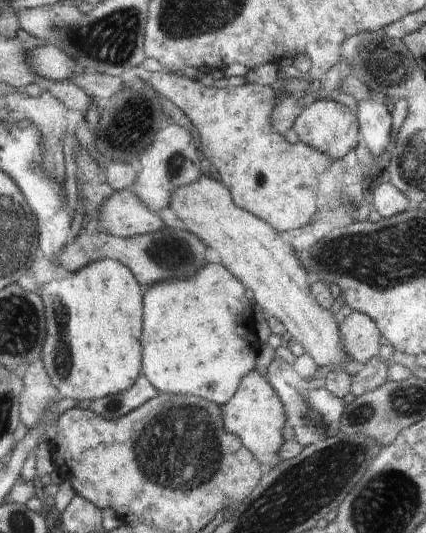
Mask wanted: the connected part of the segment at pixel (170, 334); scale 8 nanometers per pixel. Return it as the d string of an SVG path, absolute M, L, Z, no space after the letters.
M206 263L191 279L171 279L171 281L161 281L161 283L153 283L143 288L143 339L141 339L141 347L143 347L143 369L141 373L147 377L149 383L157 389L160 393L167 394L187 394L197 396L207 401L223 406L227 403L239 387L241 378L255 370L255 363L257 363L257 356L260 350L261 342L257 337L257 317L255 306L251 304L249 297L247 297L246 287L235 277L231 275L228 269L223 267L223 264Z

